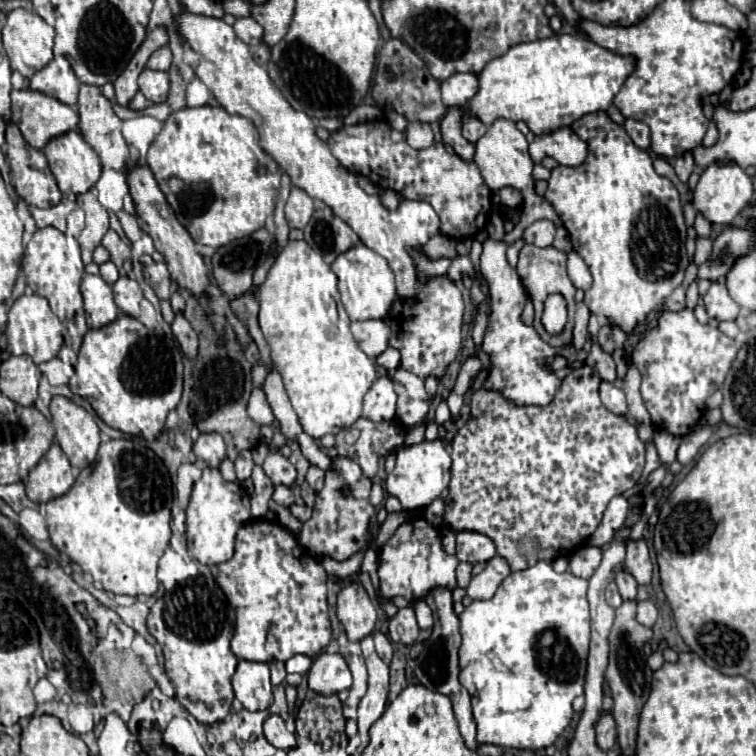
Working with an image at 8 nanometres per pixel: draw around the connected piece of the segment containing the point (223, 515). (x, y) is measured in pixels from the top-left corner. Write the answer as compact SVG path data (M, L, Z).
M206 468L202 470L202 478L194 484L186 516L188 552L204 566L222 564L234 554L238 528L244 526L244 522L250 522L250 496L240 484L226 482L216 468Z

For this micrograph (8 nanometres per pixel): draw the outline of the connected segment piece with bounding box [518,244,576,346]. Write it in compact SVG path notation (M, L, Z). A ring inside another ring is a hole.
M526 244L526 246L520 250L518 274L520 274L520 278L522 278L524 288L528 290L528 296L530 296L532 302L534 302L534 310L536 310L536 314L534 314L534 328L536 328L536 332L538 332L546 342L550 342L552 346L570 344L570 338L572 338L572 320L574 320L574 294L576 294L576 288L574 288L574 284L570 282L570 278L568 278L568 274L566 274L566 254L564 254L562 250L556 250L554 246L538 248L538 246ZM554 292L564 294L564 298L566 298L566 302L568 302L568 324L566 324L566 328L564 328L560 334L550 336L550 334L544 330L540 318L542 318L542 310L544 310L544 300L546 300L546 296L548 296L548 294L554 294Z

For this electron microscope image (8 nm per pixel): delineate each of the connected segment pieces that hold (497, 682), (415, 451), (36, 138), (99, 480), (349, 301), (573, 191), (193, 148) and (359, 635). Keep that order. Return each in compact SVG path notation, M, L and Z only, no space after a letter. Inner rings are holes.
M538 562L532 568L512 572L496 590L494 598L490 600L476 600L460 614L460 684L472 696L472 710L474 722L478 728L478 742L480 744L494 744L500 748L522 748L522 750L540 750L556 742L556 738L564 732L564 728L572 720L572 700L584 692L584 672L586 672L586 656L588 656L588 642L590 642L590 612L586 600L588 580L574 576L572 572L554 572L548 562Z
M440 440L434 442L420 442L414 446L408 446L396 454L396 466L392 474L386 478L386 492L400 500L404 512L412 512L418 508L430 506L436 498L442 496L450 482L450 456Z
M13 90L11 92L12 122L20 129L30 146L42 150L52 138L62 136L78 126L78 114L68 104L58 102L42 92L34 90ZM14 92L14 93L13 93Z
M110 440L100 446L98 460L84 468L76 478L76 484L68 494L54 498L46 504L46 524L50 540L56 546L56 538L62 538L64 552L76 562L82 572L90 574L94 582L102 584L112 594L126 596L152 596L160 582L156 578L158 560L170 544L170 506L172 506L172 482L164 462L154 452L136 452L132 440Z
M356 244L344 254L340 254L334 264L330 265L334 274L338 276L338 290L342 304L346 308L346 314L350 320L368 320L368 318L384 318L390 304L396 298L396 286L394 286L394 274L388 266L388 262L366 248L364 244Z
M606 112L582 116L572 124L572 130L588 144L588 158L578 168L554 168L544 198L558 212L562 226L570 234L574 250L584 258L594 276L592 288L586 290L584 304L590 312L606 316L612 326L632 334L634 328L642 324L674 288L680 286L690 264L686 254L686 224L680 194L668 178L654 172L650 154L634 146L626 130L612 122Z
M222 106L172 112L146 160L176 218L196 244L226 246L262 228L274 212L282 172L260 148L256 126L244 116L228 114Z
M352 582L338 594L338 620L344 624L350 642L360 642L376 626L376 606L360 582Z

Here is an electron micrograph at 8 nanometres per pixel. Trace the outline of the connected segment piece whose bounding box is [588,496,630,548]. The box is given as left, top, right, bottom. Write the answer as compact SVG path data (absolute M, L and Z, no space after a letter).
M624 496L612 498L606 512L604 512L604 518L602 518L600 526L588 538L588 544L598 546L598 548L604 548L606 544L610 544L612 538L616 536L616 530L620 530L624 526L624 520L628 516L628 508L630 508L630 504Z

